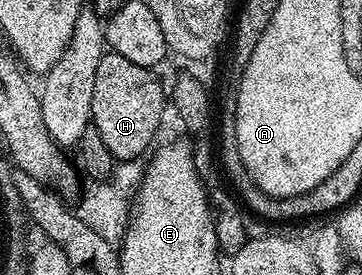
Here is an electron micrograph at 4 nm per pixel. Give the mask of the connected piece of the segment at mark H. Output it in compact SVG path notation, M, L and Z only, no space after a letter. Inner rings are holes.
M107 51L99 59L99 67L95 67L95 91L91 94L89 112L91 125L99 131L107 151L118 162L142 156L141 152L152 143L161 125L165 107L167 111L167 89L155 74L153 69L139 67L139 63L131 63L131 59L123 59L123 55L112 51Z

